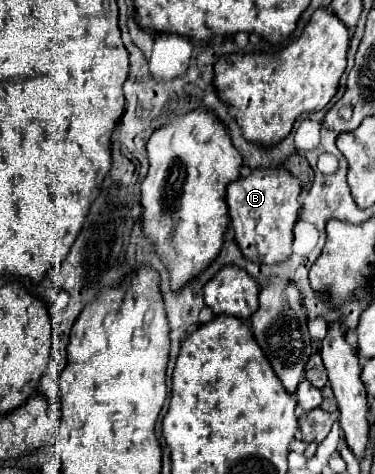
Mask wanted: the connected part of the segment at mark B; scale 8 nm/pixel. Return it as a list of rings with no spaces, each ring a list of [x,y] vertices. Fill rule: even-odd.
[[[267,168],[239,178],[227,188],[227,206],[235,242],[243,256],[257,264],[281,264],[291,256],[293,226],[299,216],[301,182],[283,168]]]

